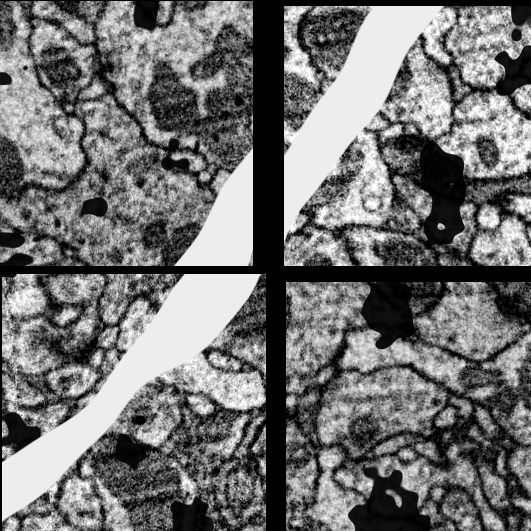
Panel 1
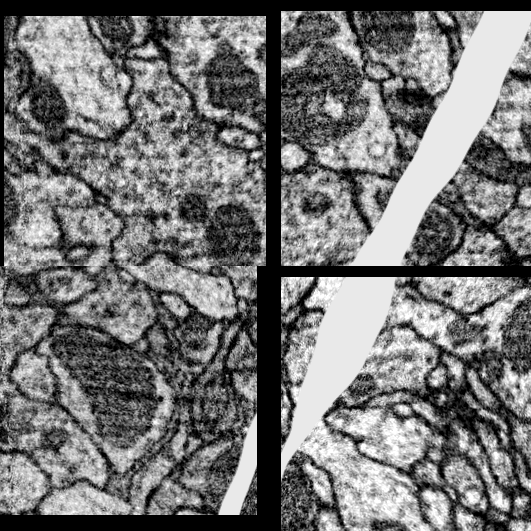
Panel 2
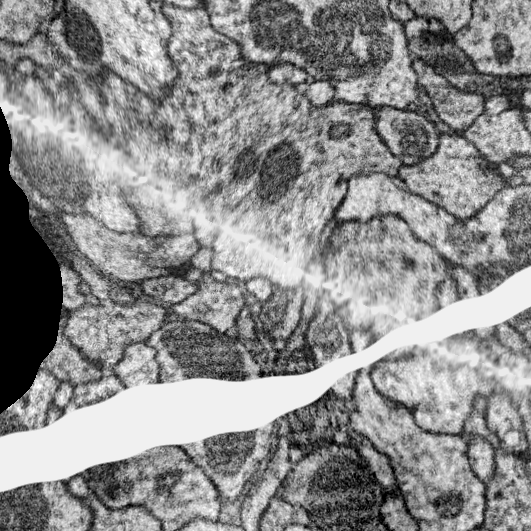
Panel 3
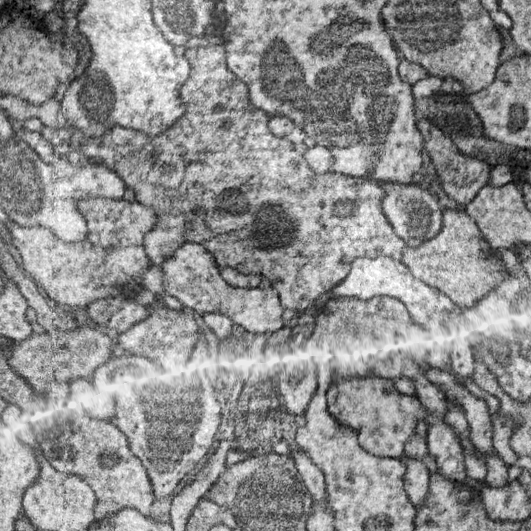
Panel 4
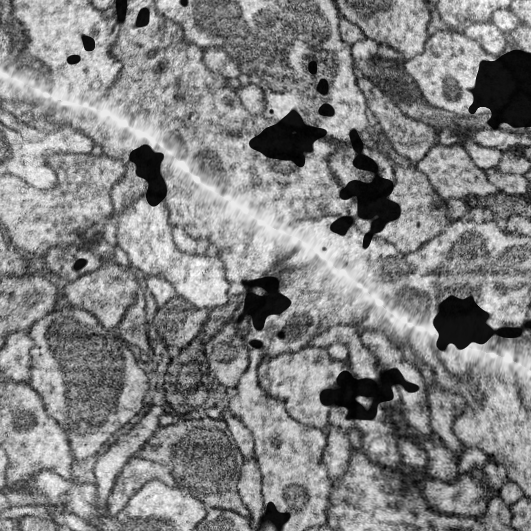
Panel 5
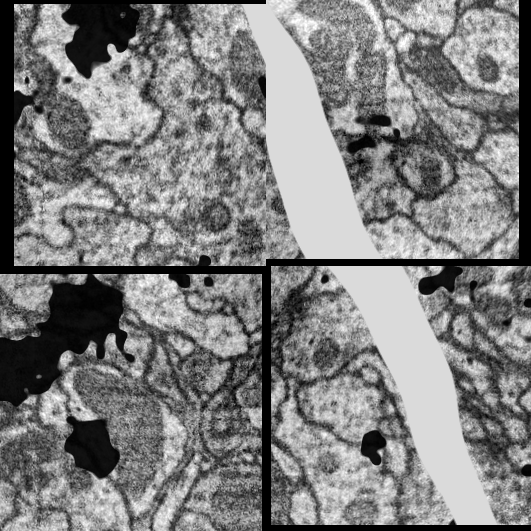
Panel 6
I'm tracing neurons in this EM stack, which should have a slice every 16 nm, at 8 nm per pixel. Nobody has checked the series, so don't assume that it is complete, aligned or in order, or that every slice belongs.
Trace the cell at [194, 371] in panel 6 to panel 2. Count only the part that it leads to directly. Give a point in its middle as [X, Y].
[200, 340]

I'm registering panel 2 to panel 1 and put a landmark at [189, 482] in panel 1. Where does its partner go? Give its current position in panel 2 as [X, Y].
[164, 386]

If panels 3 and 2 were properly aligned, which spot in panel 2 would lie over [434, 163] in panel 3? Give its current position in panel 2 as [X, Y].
[453, 261]

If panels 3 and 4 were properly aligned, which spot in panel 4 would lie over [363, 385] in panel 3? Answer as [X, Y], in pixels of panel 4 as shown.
[317, 404]

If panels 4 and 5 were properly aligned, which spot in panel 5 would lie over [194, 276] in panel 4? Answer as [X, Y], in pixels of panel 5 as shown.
[147, 231]

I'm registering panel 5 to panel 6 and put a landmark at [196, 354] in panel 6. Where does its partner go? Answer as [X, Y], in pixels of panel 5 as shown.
[174, 300]

